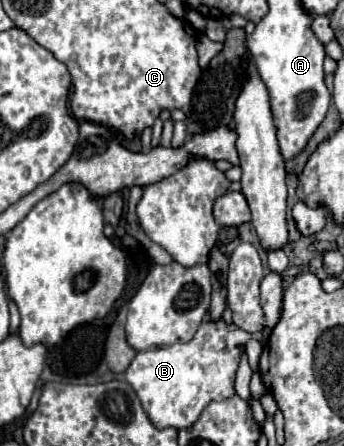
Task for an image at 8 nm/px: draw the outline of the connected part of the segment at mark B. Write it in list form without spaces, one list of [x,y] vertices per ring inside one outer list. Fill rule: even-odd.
[[[224,320],[204,322],[198,334],[186,344],[152,346],[138,352],[124,372],[124,378],[136,390],[144,412],[158,430],[170,426],[176,430],[188,428],[198,420],[208,402],[224,400],[234,394],[234,376],[240,354],[251,338],[266,343],[269,336],[263,330],[256,334],[246,334],[242,330],[232,332]]]

